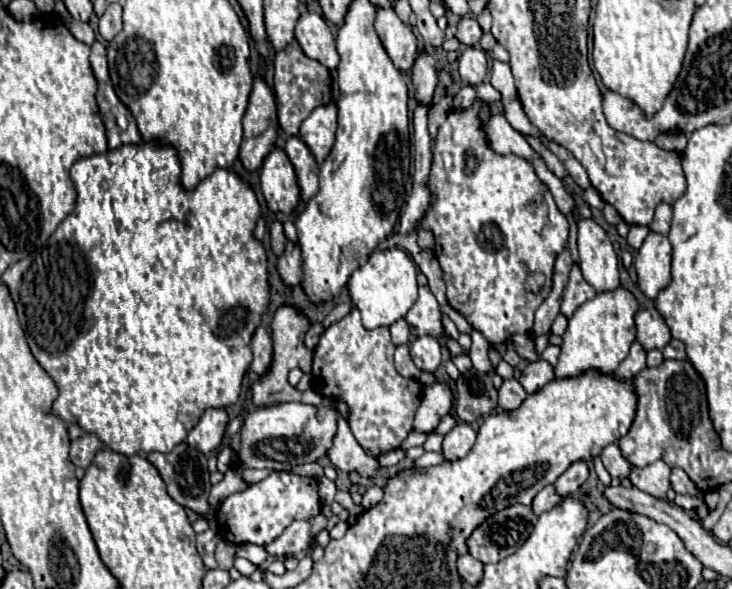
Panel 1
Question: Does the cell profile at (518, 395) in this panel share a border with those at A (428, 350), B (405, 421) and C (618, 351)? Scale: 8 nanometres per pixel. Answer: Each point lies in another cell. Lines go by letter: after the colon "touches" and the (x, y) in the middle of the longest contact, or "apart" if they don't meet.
A: apart
B: apart
C: apart

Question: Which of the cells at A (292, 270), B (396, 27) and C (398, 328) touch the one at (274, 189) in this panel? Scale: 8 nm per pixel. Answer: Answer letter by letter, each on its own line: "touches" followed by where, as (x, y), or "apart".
A: apart
B: apart
C: apart

